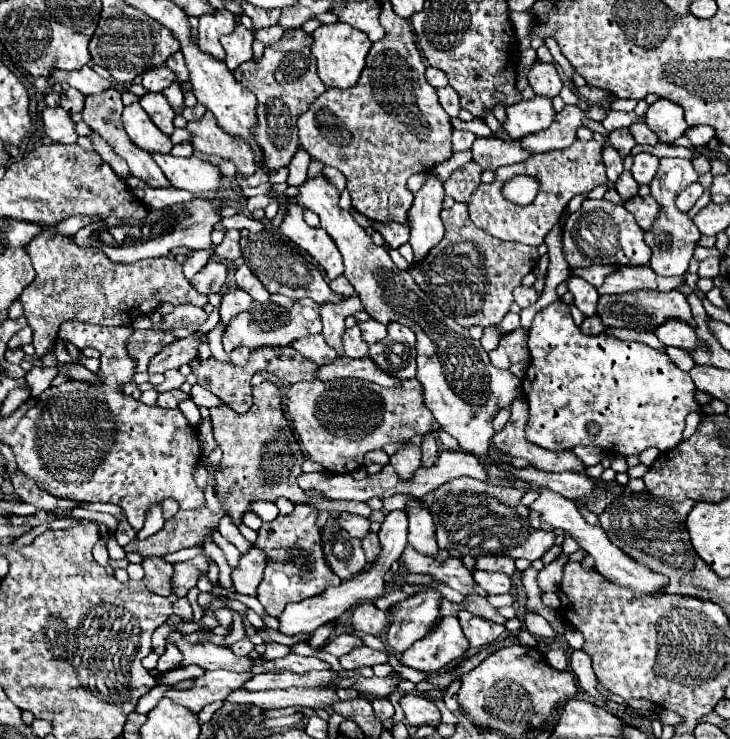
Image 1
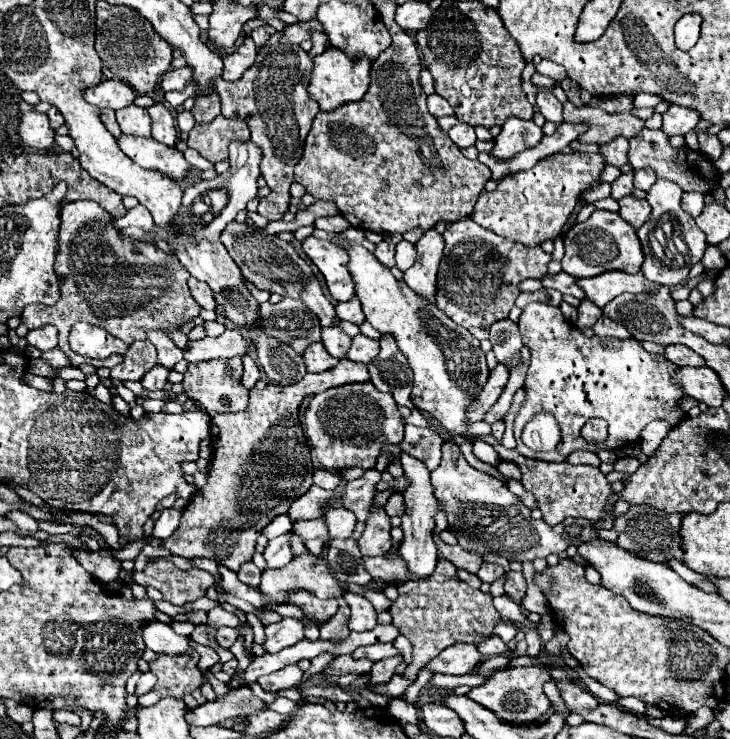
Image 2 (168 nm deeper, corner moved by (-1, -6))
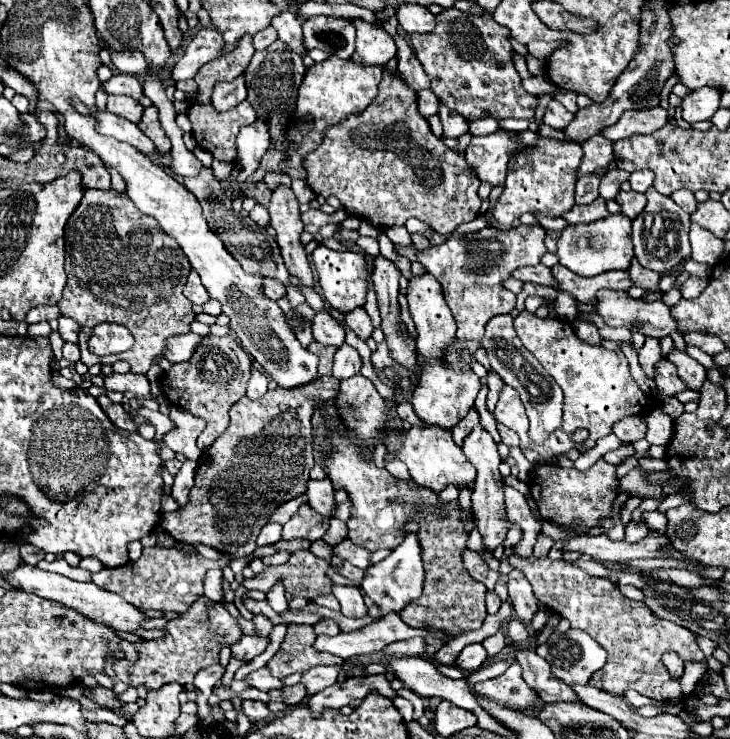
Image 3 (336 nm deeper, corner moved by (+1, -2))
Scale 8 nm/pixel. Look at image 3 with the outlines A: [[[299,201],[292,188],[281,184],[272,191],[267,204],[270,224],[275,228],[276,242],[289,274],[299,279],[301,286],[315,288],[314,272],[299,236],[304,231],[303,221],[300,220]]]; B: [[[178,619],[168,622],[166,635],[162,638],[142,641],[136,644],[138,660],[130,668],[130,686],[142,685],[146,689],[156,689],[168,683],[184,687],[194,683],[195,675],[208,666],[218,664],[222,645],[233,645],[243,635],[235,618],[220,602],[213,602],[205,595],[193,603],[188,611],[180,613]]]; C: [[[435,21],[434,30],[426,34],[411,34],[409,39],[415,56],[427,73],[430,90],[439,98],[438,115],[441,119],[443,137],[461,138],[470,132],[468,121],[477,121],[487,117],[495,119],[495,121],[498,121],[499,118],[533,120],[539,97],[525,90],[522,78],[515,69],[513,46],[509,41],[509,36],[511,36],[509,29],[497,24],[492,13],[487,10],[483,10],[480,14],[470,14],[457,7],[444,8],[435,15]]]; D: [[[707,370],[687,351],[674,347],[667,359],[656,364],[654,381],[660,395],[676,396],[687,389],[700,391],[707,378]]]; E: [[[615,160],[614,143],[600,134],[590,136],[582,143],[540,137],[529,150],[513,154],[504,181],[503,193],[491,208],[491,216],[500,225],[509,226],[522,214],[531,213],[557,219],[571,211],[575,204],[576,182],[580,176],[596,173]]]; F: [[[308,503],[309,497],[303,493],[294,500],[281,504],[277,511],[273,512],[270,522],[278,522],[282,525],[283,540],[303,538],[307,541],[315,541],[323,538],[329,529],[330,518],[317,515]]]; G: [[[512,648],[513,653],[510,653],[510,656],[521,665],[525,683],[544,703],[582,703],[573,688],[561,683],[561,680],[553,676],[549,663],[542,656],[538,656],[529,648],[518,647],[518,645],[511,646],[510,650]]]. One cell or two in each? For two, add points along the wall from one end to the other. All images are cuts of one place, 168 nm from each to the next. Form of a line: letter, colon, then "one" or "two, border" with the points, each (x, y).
A: one
B: one
C: two, border (440, 104), (442, 103), (449, 110), (460, 113), (468, 120)
D: two, border (667, 359), (676, 368), (677, 374), (688, 388)
E: two, border (581, 143), (583, 152), (577, 170), (579, 177)
F: two, border (307, 504), (305, 503), (282, 525)
G: one

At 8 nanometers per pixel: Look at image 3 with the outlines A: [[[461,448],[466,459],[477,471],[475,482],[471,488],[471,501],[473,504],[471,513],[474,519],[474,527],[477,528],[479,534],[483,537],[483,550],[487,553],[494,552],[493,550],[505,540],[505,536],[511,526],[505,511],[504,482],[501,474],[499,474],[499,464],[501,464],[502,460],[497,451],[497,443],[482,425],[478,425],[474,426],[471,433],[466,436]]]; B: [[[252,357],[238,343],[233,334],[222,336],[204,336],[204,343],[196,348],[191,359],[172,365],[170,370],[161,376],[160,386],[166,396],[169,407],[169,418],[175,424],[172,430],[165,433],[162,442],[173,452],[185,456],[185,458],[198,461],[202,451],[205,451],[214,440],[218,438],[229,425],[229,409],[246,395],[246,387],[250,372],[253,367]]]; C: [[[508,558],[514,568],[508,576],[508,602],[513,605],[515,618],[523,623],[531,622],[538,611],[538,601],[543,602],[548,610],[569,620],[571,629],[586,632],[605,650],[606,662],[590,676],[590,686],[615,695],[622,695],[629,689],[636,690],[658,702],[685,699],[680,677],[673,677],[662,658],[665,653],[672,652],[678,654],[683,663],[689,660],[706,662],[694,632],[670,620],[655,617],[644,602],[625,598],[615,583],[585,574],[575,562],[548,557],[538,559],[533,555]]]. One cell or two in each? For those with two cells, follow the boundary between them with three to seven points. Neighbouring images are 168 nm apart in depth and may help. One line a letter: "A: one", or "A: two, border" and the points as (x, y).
A: one
B: two, border (169, 404), (178, 405), (198, 415), (205, 422), (195, 441), (201, 451)
C: two, border (514, 569), (519, 570), (524, 575), (524, 578), (531, 586), (532, 594), (538, 600)

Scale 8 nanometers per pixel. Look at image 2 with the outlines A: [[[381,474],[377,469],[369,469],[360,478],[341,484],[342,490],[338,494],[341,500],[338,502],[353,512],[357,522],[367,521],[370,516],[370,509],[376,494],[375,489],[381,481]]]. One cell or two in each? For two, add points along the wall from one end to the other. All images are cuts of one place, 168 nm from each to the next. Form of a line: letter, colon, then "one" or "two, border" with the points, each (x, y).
A: one

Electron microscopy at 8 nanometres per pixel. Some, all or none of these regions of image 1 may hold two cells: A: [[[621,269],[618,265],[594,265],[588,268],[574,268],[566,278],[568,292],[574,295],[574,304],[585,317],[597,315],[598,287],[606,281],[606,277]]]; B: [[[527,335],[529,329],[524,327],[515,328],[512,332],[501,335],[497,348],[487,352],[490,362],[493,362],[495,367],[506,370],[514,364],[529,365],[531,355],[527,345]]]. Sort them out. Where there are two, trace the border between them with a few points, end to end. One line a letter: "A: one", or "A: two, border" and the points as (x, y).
A: two, border (570, 275), (580, 276), (597, 289)
B: one

